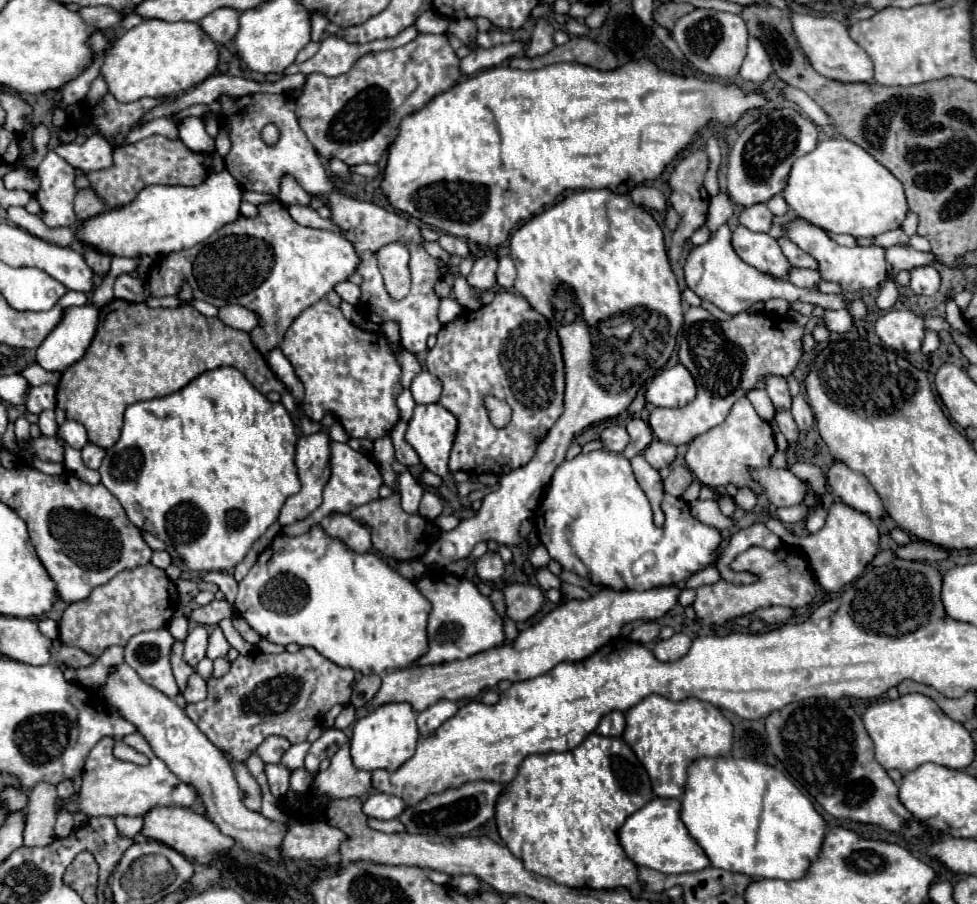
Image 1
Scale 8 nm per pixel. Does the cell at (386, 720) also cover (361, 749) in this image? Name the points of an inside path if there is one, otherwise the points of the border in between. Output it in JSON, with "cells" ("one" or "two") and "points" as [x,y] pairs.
{"cells":"one","points":[[369,720]]}

